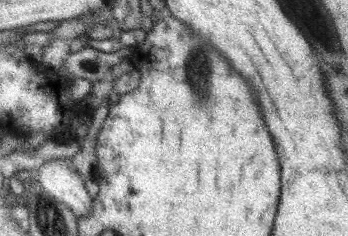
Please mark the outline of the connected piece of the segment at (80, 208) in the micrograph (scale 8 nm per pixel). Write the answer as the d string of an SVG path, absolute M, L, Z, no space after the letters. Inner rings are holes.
M52 159L47 161L43 166L37 170L35 176L37 182L54 198L58 203L64 204L70 211L72 211L78 219L81 216L87 216L90 209L92 209L92 196L88 194L85 186L85 181L80 177L76 169L68 165L68 160Z

